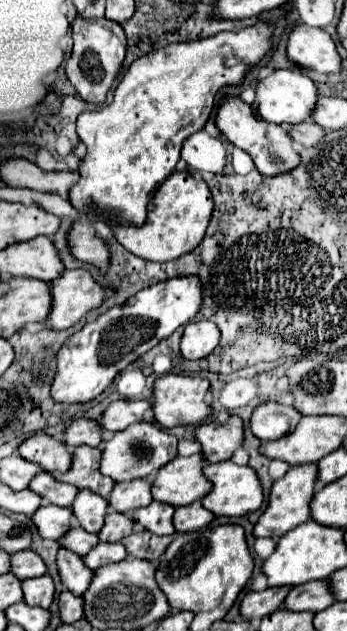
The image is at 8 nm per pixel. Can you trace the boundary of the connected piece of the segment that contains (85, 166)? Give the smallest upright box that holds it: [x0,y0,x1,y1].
[66,23,272,277]

